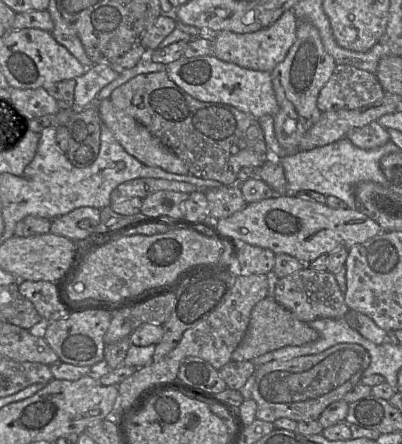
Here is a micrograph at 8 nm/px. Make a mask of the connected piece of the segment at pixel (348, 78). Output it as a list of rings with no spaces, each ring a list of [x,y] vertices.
[[[336,64],[319,92],[317,106],[321,112],[356,109],[372,104],[384,95],[375,74],[349,64]]]

